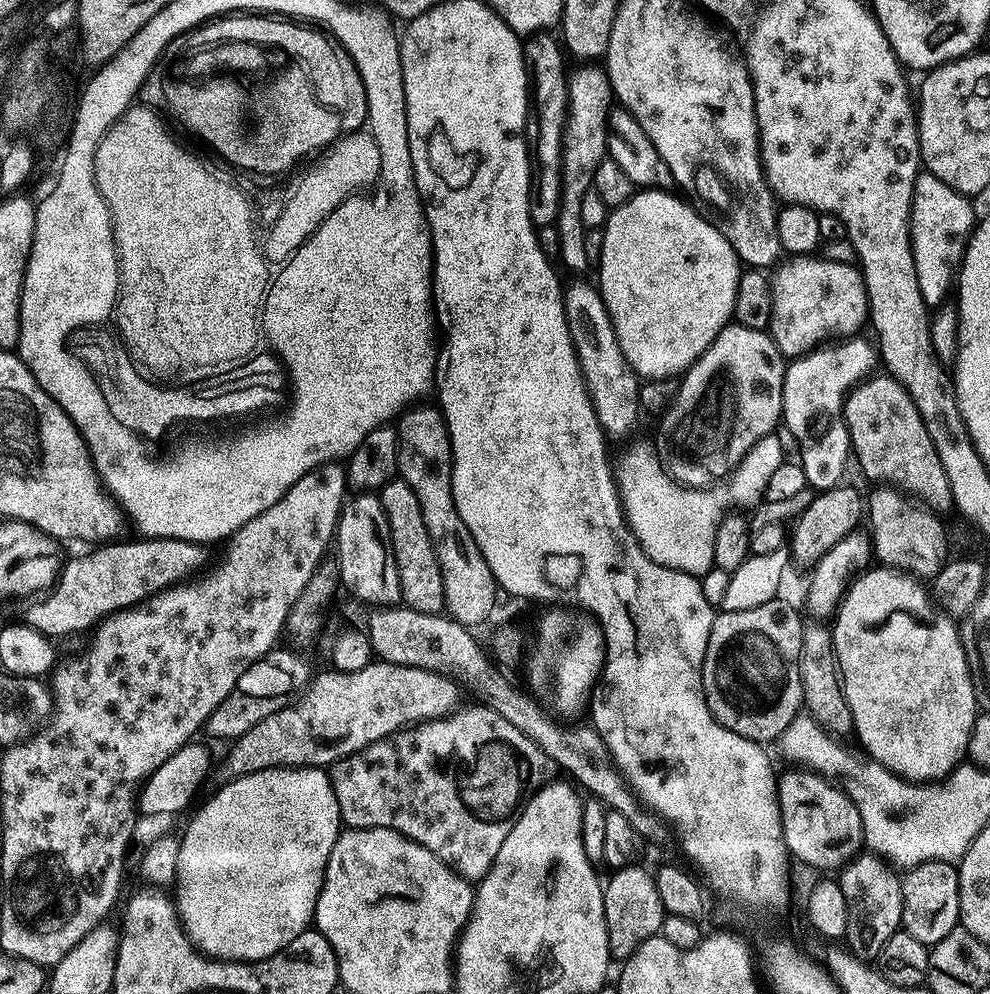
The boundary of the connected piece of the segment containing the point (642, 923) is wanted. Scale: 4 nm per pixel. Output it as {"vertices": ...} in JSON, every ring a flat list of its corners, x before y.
{"vertices":[[633,866,618,868,604,884,604,917,608,935,608,954,613,961,623,962,631,958,634,950,651,936,659,933,666,915,662,898,658,898,656,877,651,871]]}

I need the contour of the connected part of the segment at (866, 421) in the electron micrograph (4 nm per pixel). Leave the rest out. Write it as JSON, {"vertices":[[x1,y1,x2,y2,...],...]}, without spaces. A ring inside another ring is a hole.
{"vertices":[[873,375,856,384,848,392,843,404,843,417,848,426,851,440,851,455,860,463,860,468,868,476,877,476,877,481,887,482,925,503,933,510,953,507,950,482,946,478,946,470,942,470,942,462,938,458,938,450,934,450,934,442,930,442,930,434,926,434,926,426,922,422,922,414,918,414,918,406,914,406,914,398,894,376]]}

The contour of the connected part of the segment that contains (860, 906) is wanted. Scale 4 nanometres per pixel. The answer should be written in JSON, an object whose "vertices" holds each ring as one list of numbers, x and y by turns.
{"vertices":[[876,854,864,855,857,855,839,873,838,883,855,915,856,912,860,915,860,928,864,931,865,942,872,950,879,950,894,933,901,931,904,922,904,881,887,859]]}

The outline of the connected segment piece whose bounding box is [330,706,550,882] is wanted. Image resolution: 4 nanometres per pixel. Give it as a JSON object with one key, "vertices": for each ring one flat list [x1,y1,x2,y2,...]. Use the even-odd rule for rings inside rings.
{"vertices":[[475,707,409,726,331,765,341,821,349,829,393,828,398,834,426,846,426,850,452,865,465,880,483,880,494,858,498,858,506,834,510,834,518,809,529,794,545,783,544,771,550,768,550,761,534,741,494,710]]}

